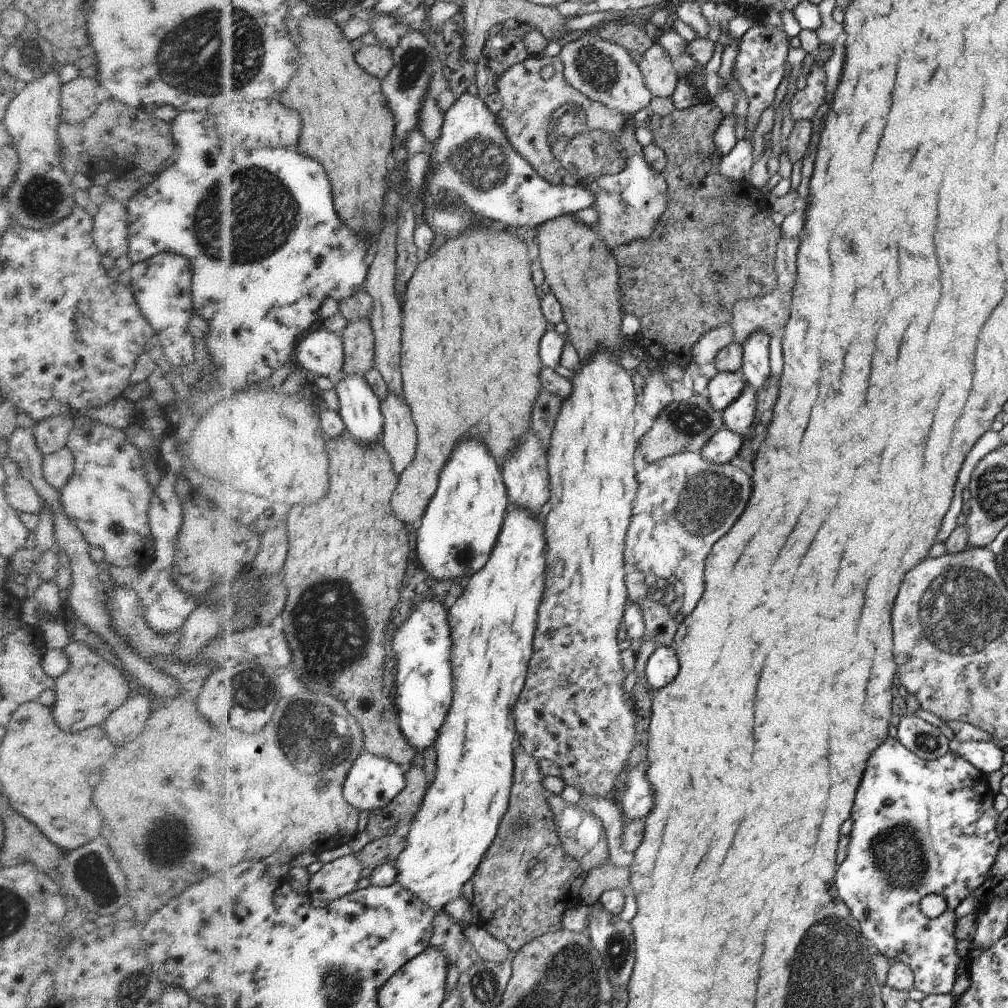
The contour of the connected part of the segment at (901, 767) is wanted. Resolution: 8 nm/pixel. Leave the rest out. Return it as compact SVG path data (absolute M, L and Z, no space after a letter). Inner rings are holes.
M892 737L886 739L886 744L882 744L882 748L878 748L878 756L874 756L874 760L870 760L870 772L866 772L866 780L862 780L862 792L858 792L858 804L854 804L854 828L850 834L850 850L846 860L842 862L842 868L838 868L838 894L849 908L852 916L859 922L859 929L862 931L863 938L876 946L880 953L886 957L893 957L894 962L903 961L912 966L915 972L915 988L925 992L927 995L943 995L954 992L954 984L958 984L958 969L967 968L967 956L958 957L958 936L954 936L954 932L958 932L958 916L956 916L956 908L960 902L966 897L973 894L989 879L989 870L993 867L994 861L998 856L1001 848L1001 840L996 832L996 816L999 815L994 810L994 795L988 782L987 776L984 776L980 769L967 761L954 751L949 751L940 759L924 760L917 754L910 752L898 739ZM927 894L940 894L947 902L944 914L935 919L926 918L921 911L921 900Z

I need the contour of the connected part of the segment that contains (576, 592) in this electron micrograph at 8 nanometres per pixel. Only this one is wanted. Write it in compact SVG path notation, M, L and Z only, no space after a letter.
M596 350L592 357L582 363L581 368L574 371L573 379L570 379L572 384L572 392L570 398L562 401L547 450L547 465L550 479L550 512L546 514L545 520L545 541L548 545L548 550L545 552L546 557L546 574L544 598L541 600L540 610L537 612L538 618L538 640L533 640L533 656L529 660L529 670L525 678L525 686L521 690L520 698L517 700L517 706L513 708L514 714L517 717L517 731L519 736L520 746L530 756L537 760L546 758L556 762L562 772L561 777L568 786L574 786L582 794L583 799L592 797L593 799L606 799L608 794L614 790L616 780L620 778L620 774L626 770L628 764L628 756L634 750L636 744L636 716L634 716L634 708L632 708L632 700L628 698L628 694L624 692L624 666L622 666L622 656L620 656L620 648L618 648L618 626L622 624L622 614L626 608L626 600L628 600L628 592L626 592L626 584L624 584L624 536L626 530L629 530L629 524L632 522L633 503L636 494L636 488L640 488L640 484L636 484L636 470L634 470L634 452L638 446L638 438L634 436L634 406L636 406L636 394L634 394L634 386L632 386L632 378L630 374L620 366L618 358L614 354L610 354L608 350Z

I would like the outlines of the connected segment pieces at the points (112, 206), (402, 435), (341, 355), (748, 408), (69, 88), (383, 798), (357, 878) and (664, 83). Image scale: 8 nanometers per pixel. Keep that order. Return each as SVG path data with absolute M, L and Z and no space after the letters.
M108 200L93 210L92 239L102 256L117 260L128 253L127 206Z
M389 391L383 402L383 413L386 417L384 445L393 458L397 473L402 476L403 472L412 466L419 447L419 426L417 425L413 408L404 395Z
M324 325L312 328L298 344L296 358L310 377L324 376L336 384L345 378L345 340Z
M752 385L745 387L740 396L723 410L724 426L745 437L756 414L756 390Z
M75 78L63 84L61 89L61 114L59 119L65 122L82 122L94 114L99 106L96 98L98 79Z
M364 750L346 778L344 787L346 798L356 808L368 810L371 813L386 808L405 791L409 782L407 774L407 767L390 760L388 757L381 757Z
M350 854L324 865L312 876L310 893L314 900L335 900L357 891L362 882L365 864Z
M655 43L639 58L642 75L653 97L671 98L674 94L679 76L667 52L659 43Z

